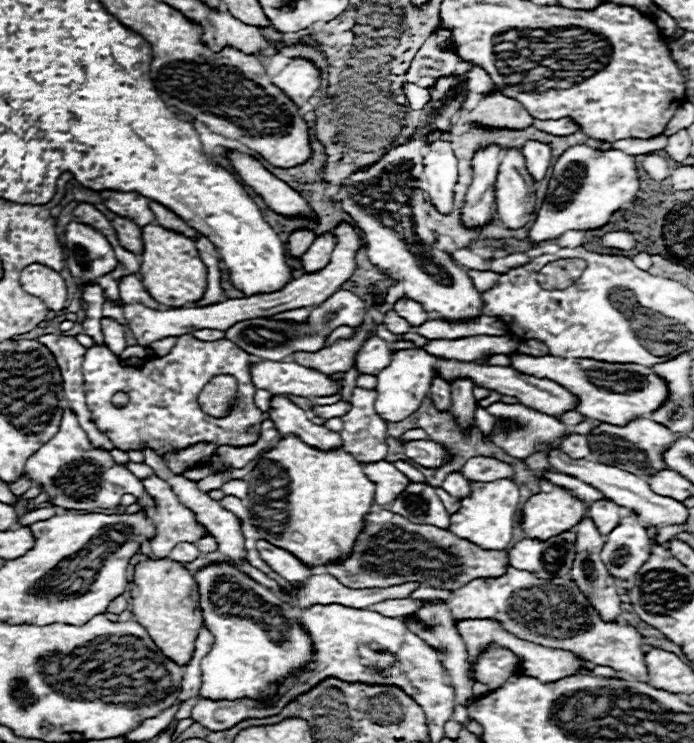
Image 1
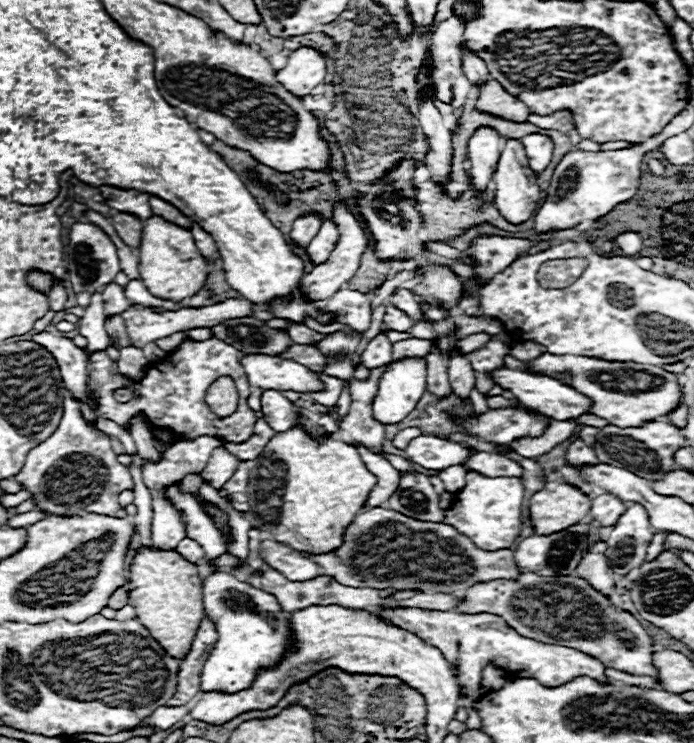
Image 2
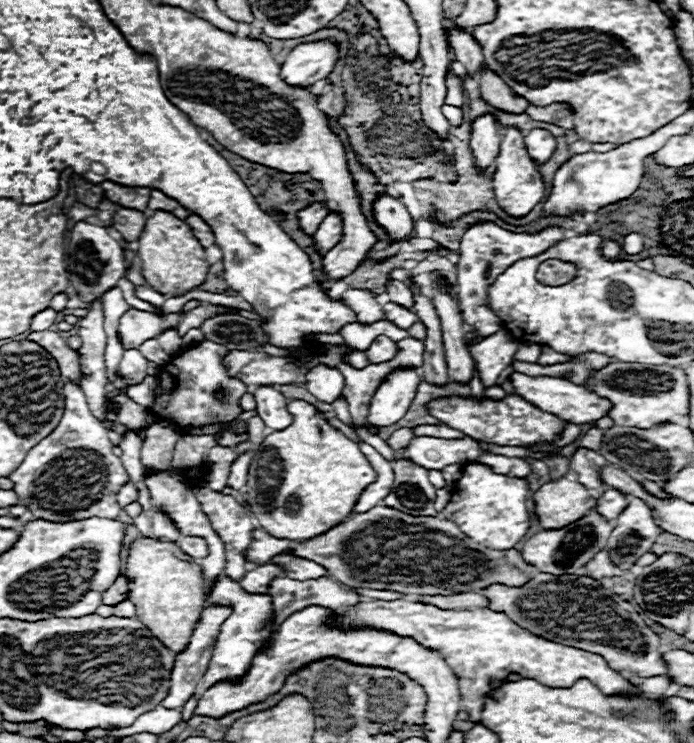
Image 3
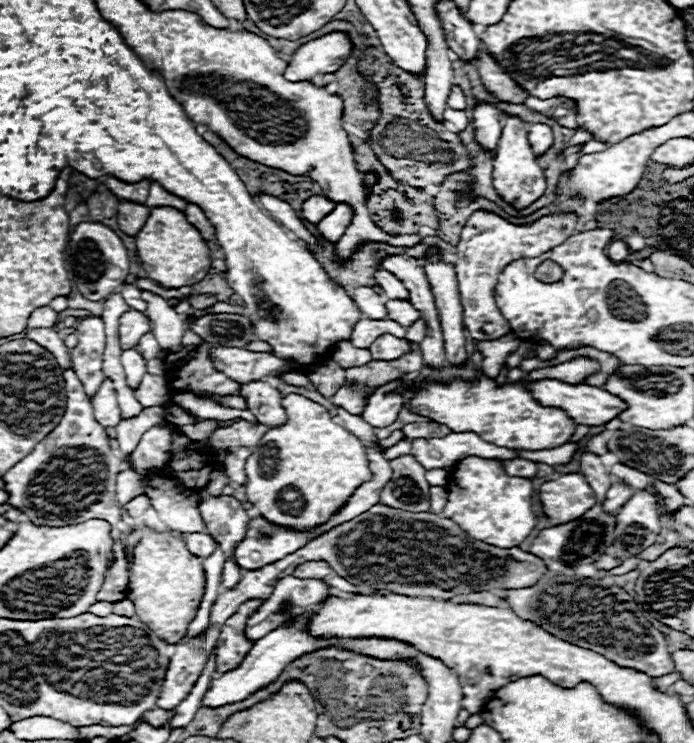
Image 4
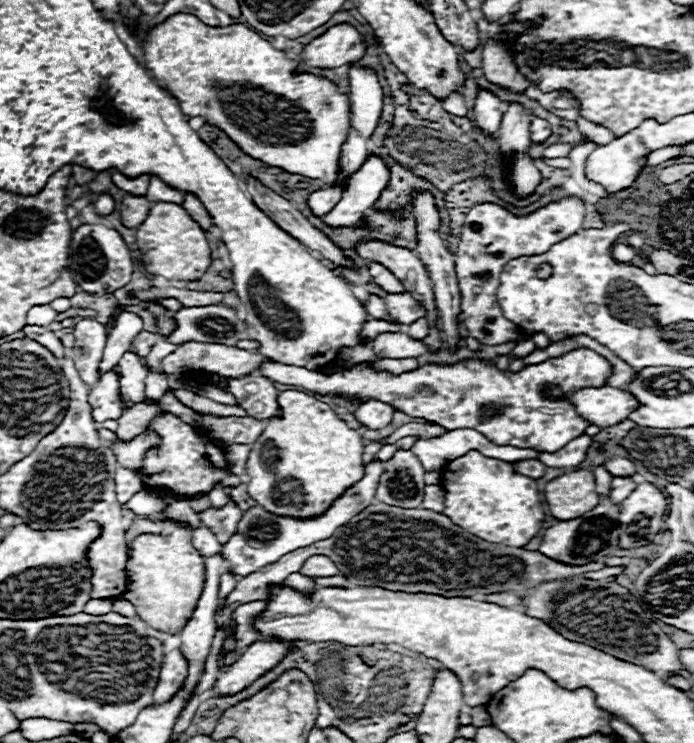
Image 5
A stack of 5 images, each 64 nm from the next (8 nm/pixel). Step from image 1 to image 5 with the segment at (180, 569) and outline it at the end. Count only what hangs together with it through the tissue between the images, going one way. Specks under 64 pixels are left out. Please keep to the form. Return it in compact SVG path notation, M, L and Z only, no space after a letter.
M136 520L126 536L130 552L124 598L136 606L136 614L150 628L164 634L178 634L192 616L204 588L204 558L192 548L192 530L170 520L158 524Z

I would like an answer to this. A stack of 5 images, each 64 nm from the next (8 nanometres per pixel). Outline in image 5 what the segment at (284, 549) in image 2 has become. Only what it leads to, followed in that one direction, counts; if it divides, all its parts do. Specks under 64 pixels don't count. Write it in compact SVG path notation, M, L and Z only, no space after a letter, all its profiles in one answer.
M312 556L310 560L304 562L304 566L300 568L300 574L310 578L326 578L326 576L336 576L338 568L326 556Z

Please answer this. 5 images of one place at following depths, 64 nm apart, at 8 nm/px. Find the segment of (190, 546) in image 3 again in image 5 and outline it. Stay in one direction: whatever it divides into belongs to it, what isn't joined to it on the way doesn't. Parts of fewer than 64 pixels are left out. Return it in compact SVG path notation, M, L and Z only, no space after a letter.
M204 526L192 532L192 544L194 544L194 548L198 552L202 552L204 558L214 556L214 554L218 554L222 550L222 544L216 540L216 536L208 528L204 528Z

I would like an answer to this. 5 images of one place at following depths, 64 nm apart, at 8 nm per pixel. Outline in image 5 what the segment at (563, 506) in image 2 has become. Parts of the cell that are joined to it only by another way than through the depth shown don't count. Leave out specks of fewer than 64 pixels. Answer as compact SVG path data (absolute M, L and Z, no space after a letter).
M574 470L550 480L544 486L544 496L556 520L578 518L600 500L594 488L594 476L588 470Z

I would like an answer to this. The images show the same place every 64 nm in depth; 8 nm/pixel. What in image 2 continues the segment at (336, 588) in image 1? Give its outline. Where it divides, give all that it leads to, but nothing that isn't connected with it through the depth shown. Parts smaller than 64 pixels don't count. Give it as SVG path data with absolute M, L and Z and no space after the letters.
M250 534L248 562L250 562L252 568L262 570L262 578L264 578L264 584L266 584L264 590L268 590L270 594L274 594L276 600L280 600L280 604L284 606L282 610L286 610L286 612L304 610L304 608L308 608L312 604L322 604L322 606L338 604L342 608L354 608L354 610L358 610L358 608L372 608L376 604L382 604L388 594L396 594L398 592L398 590L356 590L356 588L350 588L350 586L342 586L334 578L328 578L328 576L316 576L316 578L312 578L308 582L290 582L280 572L276 572L274 568L270 568L270 566L264 564L264 560L260 556L260 546L258 544L260 544L260 538Z

